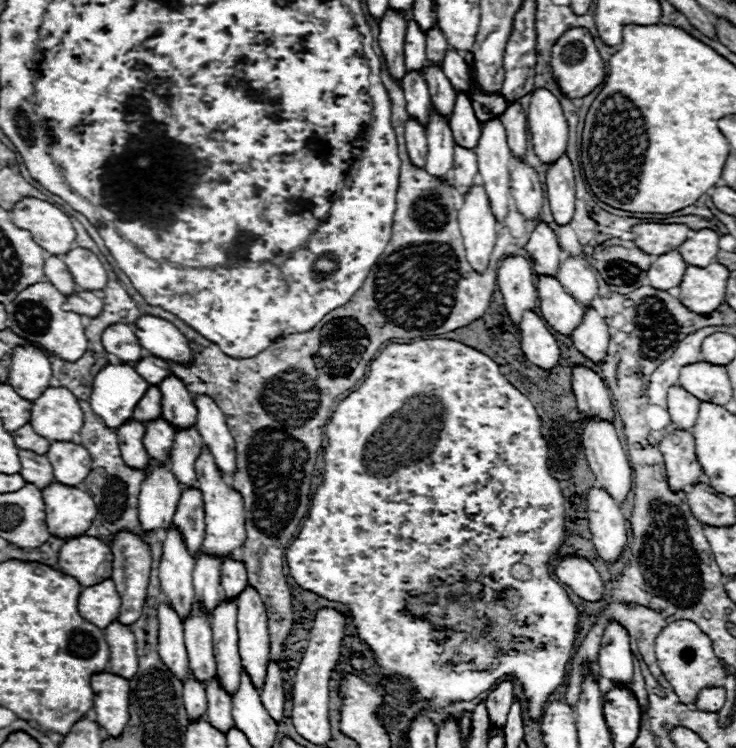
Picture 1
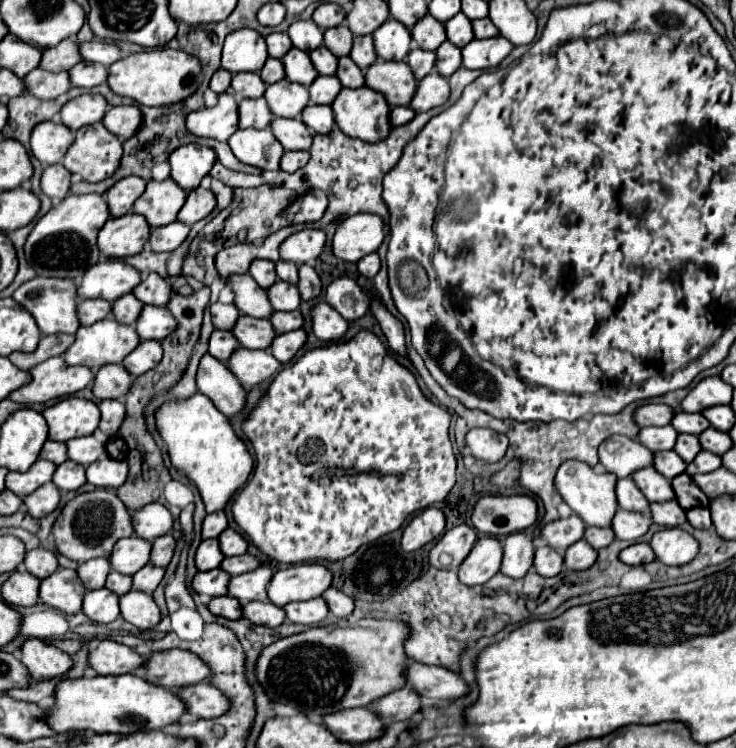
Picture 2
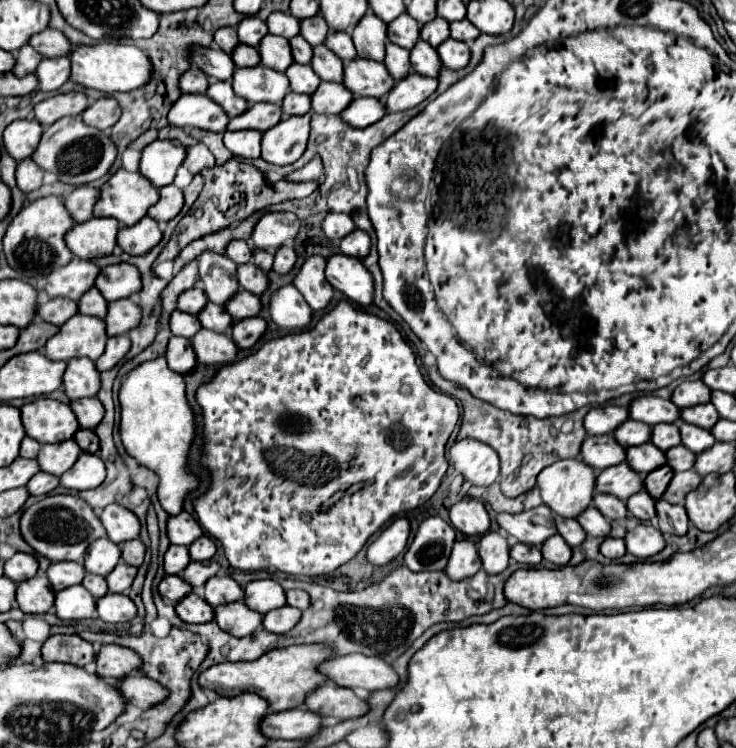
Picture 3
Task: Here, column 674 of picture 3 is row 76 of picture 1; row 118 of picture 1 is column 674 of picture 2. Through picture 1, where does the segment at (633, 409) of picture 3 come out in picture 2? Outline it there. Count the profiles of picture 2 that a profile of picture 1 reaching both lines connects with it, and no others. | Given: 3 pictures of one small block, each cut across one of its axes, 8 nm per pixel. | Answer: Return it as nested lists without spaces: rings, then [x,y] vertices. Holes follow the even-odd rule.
[[[676,412],[676,416],[672,418],[672,426],[676,428],[676,432],[684,432],[684,434],[700,434],[706,428],[710,428],[710,422],[702,416],[702,414],[688,414],[688,412]]]

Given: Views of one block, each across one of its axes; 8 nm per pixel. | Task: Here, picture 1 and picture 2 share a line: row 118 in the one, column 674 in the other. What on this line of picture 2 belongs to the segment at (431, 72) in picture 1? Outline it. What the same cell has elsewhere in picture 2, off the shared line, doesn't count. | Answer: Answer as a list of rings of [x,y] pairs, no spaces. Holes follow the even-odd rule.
[[[678,434],[678,440],[676,440],[676,446],[674,450],[680,454],[680,458],[688,464],[696,458],[696,454],[702,450],[700,446],[700,440],[698,436],[692,436],[692,434]]]

